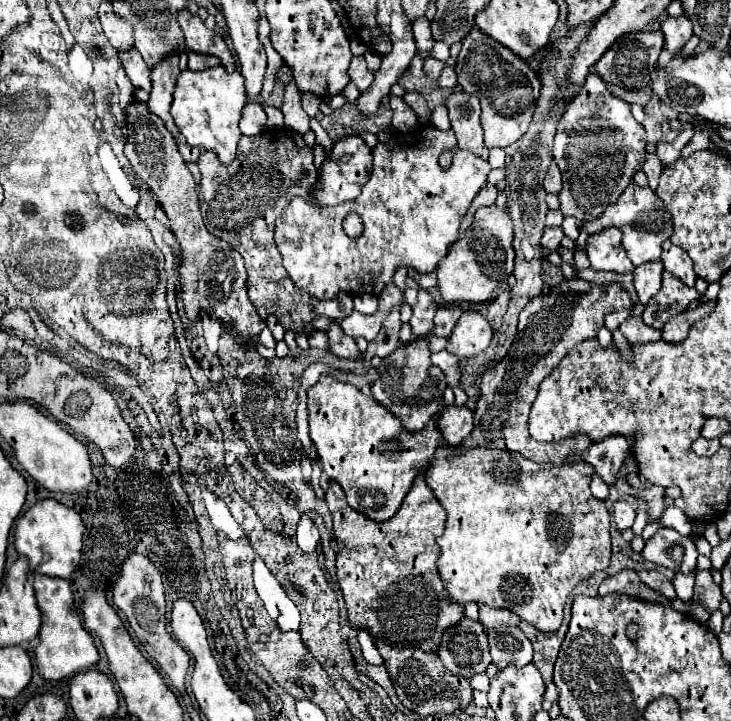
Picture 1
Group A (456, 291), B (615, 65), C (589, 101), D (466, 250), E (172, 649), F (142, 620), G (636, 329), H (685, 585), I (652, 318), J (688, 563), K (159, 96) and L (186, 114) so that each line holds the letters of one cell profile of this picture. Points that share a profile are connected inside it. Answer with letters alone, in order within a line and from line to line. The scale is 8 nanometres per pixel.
A D
B
C
E F
G
H
I
J
K
L

